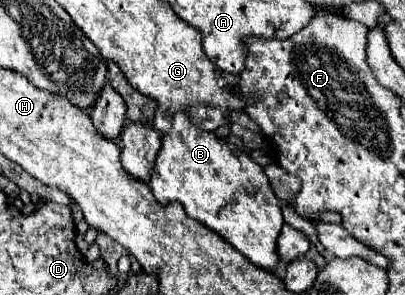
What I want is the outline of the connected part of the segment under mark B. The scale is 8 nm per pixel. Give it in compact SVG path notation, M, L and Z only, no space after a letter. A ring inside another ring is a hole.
M182 111L174 115L170 131L162 135L162 149L156 155L148 185L160 203L182 203L188 217L222 235L254 265L270 271L276 269L276 239L284 217L282 203L270 189L262 167L246 153L236 153L214 132L198 129Z

